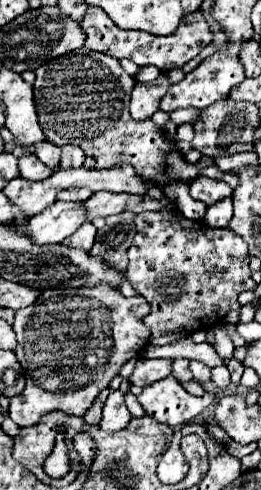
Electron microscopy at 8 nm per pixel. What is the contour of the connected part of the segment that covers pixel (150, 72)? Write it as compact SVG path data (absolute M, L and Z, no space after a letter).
M147 65L147 67L141 67L141 69L139 69L139 73L135 75L135 79L137 79L137 81L145 81L145 83L149 83L149 81L155 81L159 75L161 75L161 71L159 71L157 67Z

